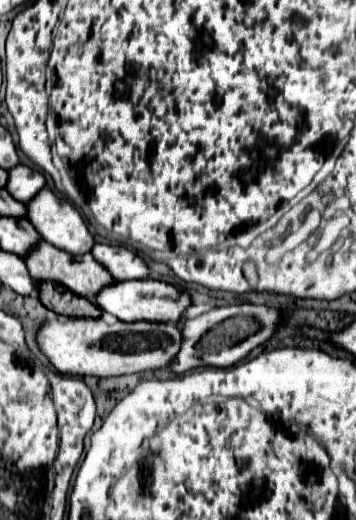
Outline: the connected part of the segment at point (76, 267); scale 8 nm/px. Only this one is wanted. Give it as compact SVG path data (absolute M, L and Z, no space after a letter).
M41 240L41 244L37 244L37 248L33 248L33 252L29 252L29 256L25 256L25 264L29 268L29 274L35 280L53 280L57 284L67 286L71 292L95 302L95 294L113 284L113 276L99 264L93 260L91 254L85 256L69 256L69 252L61 252L59 248L53 248L53 244L45 244L45 240Z

